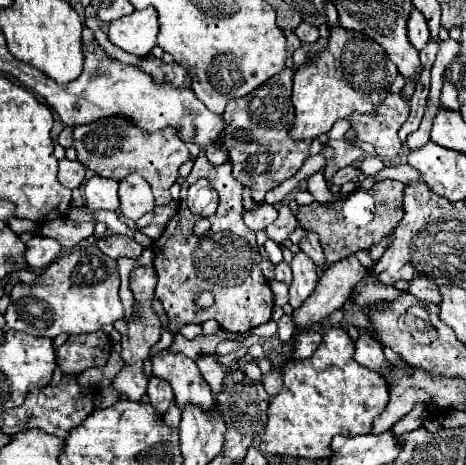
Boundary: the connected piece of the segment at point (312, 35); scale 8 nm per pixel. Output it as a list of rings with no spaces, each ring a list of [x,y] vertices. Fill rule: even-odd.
[[[299,23],[295,29],[293,29],[293,33],[303,41],[303,43],[313,43],[313,41],[317,41],[319,39],[319,31],[317,31],[317,27],[315,25],[311,25],[311,23]]]

